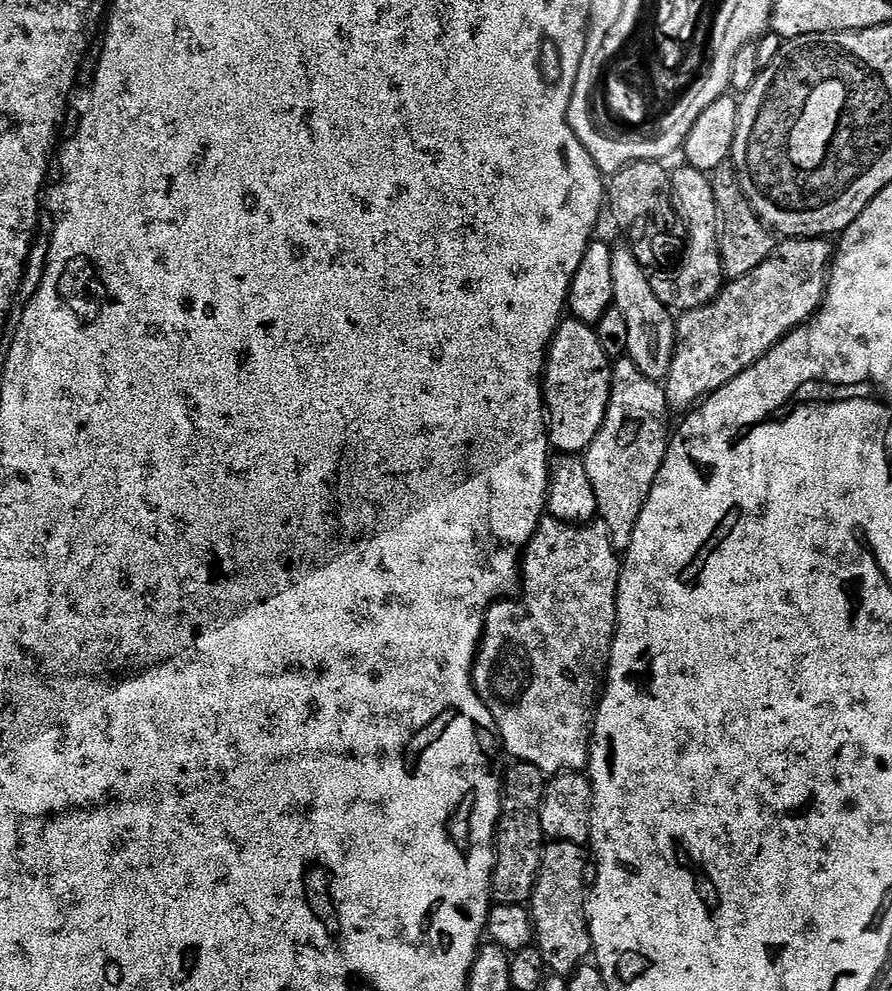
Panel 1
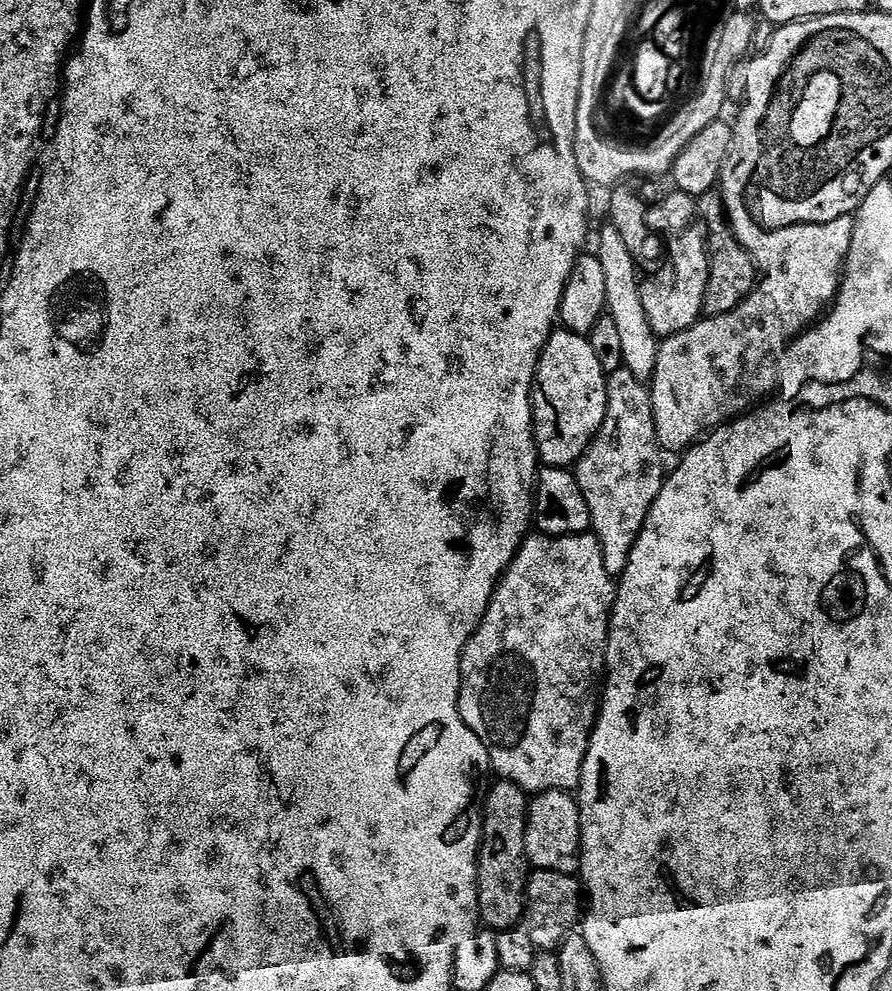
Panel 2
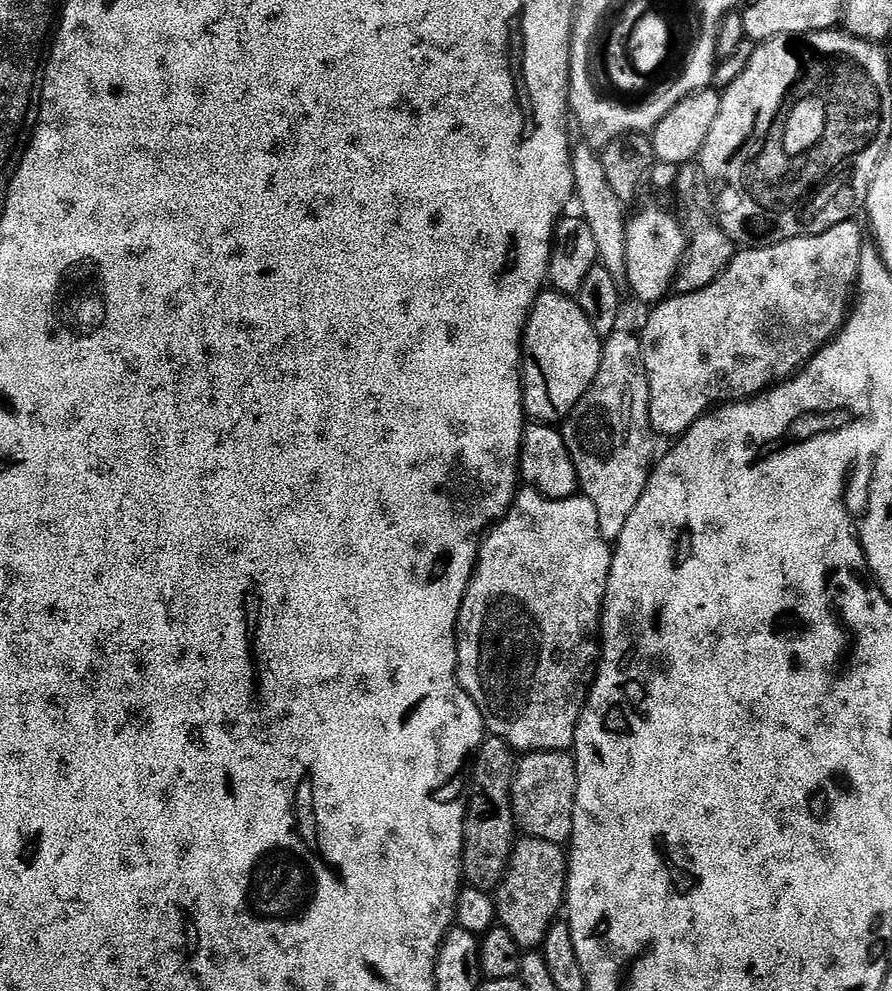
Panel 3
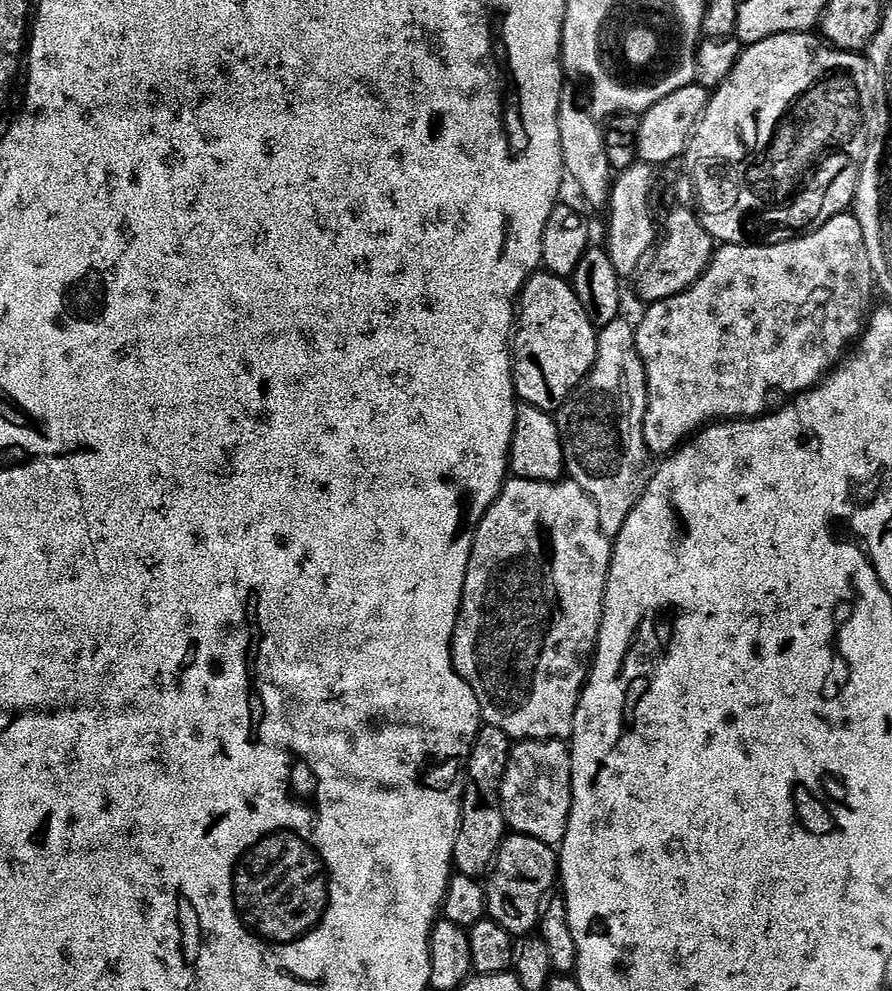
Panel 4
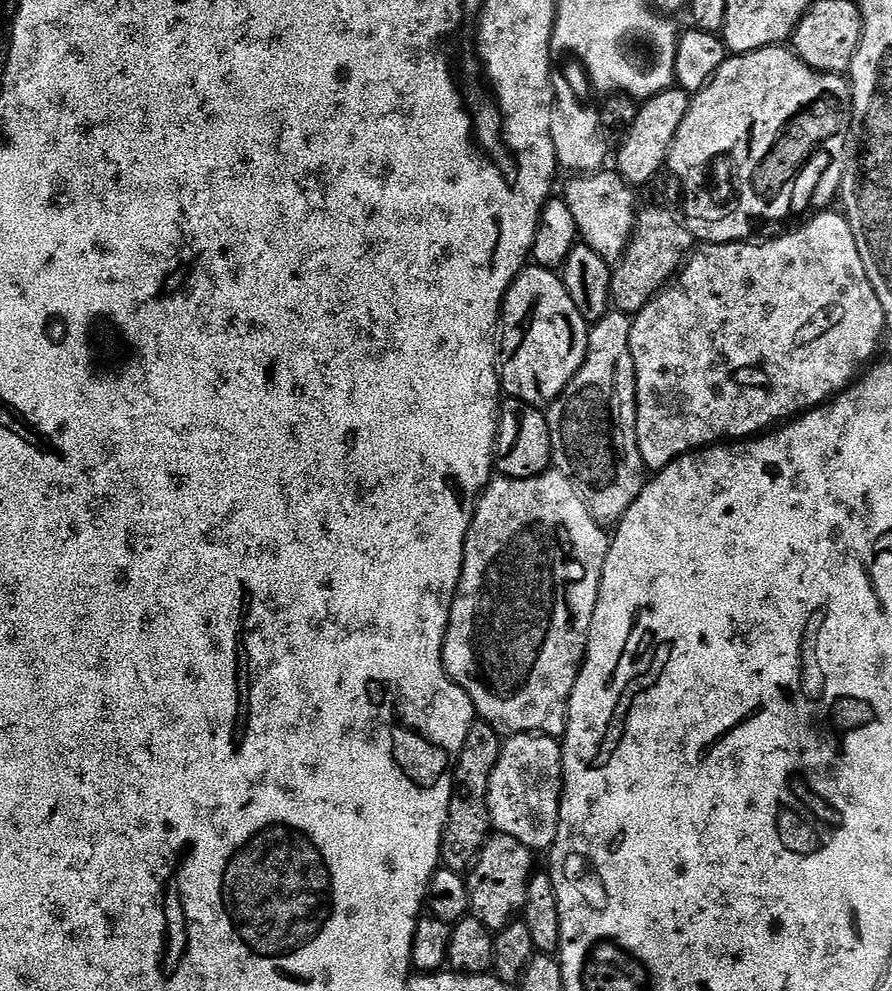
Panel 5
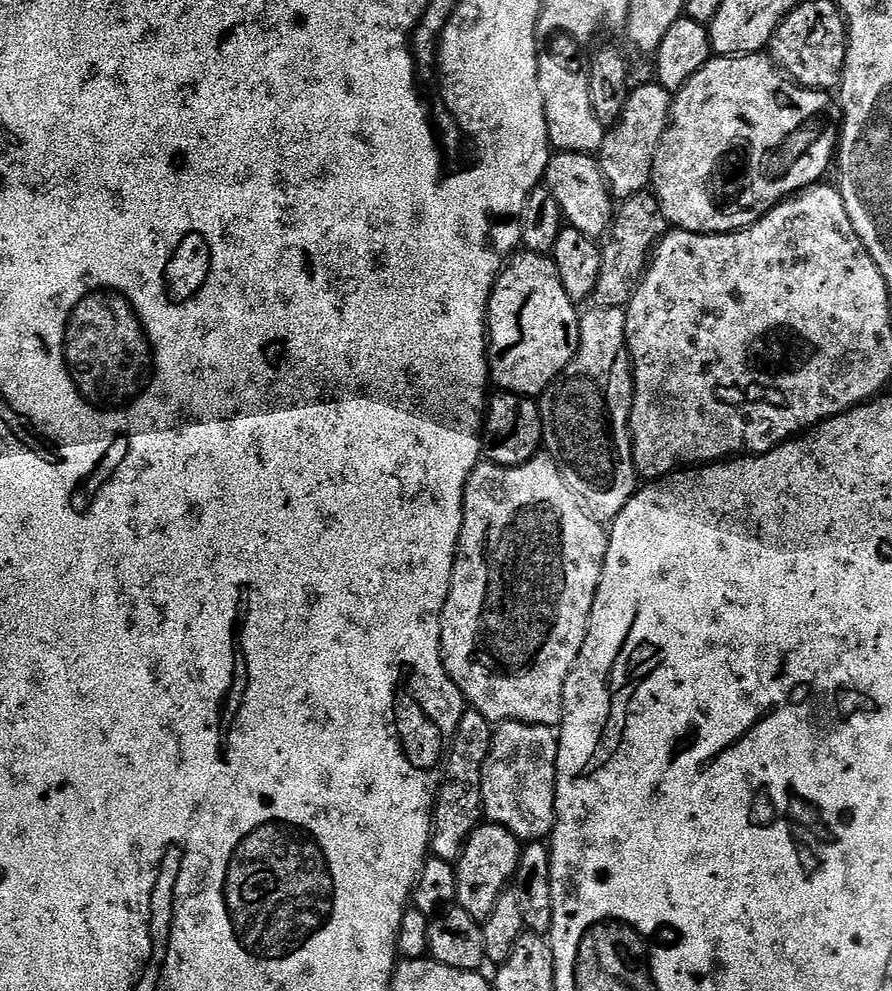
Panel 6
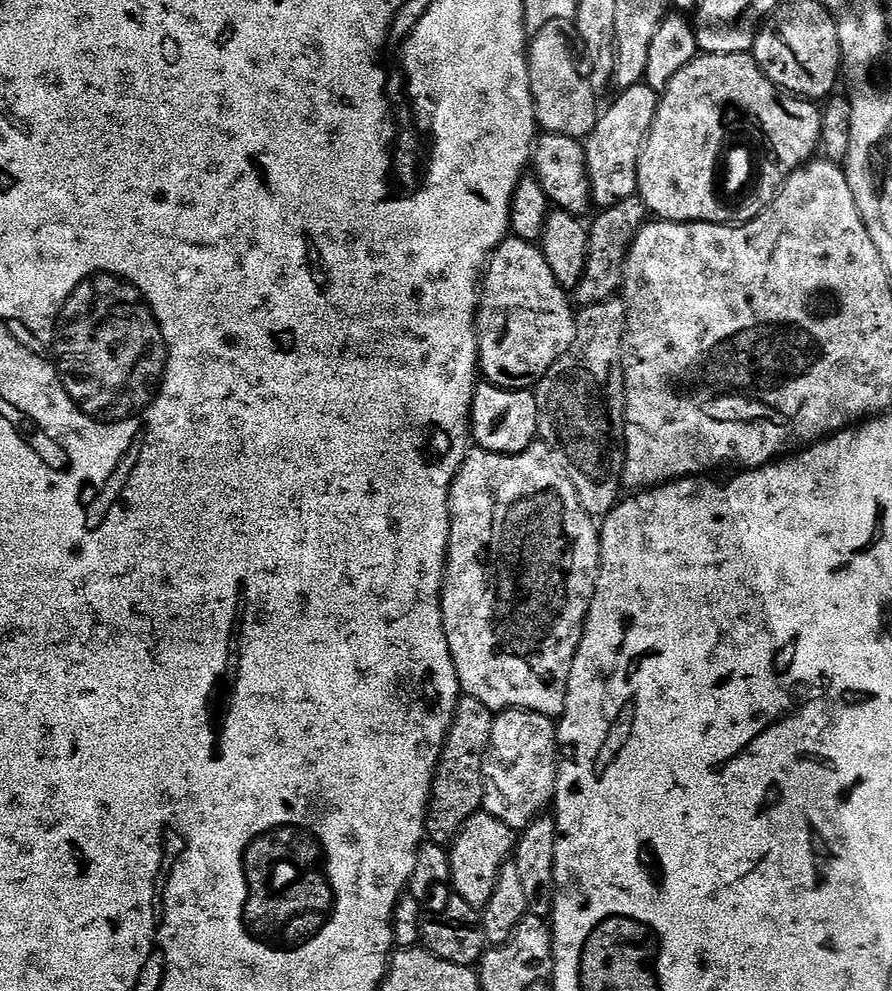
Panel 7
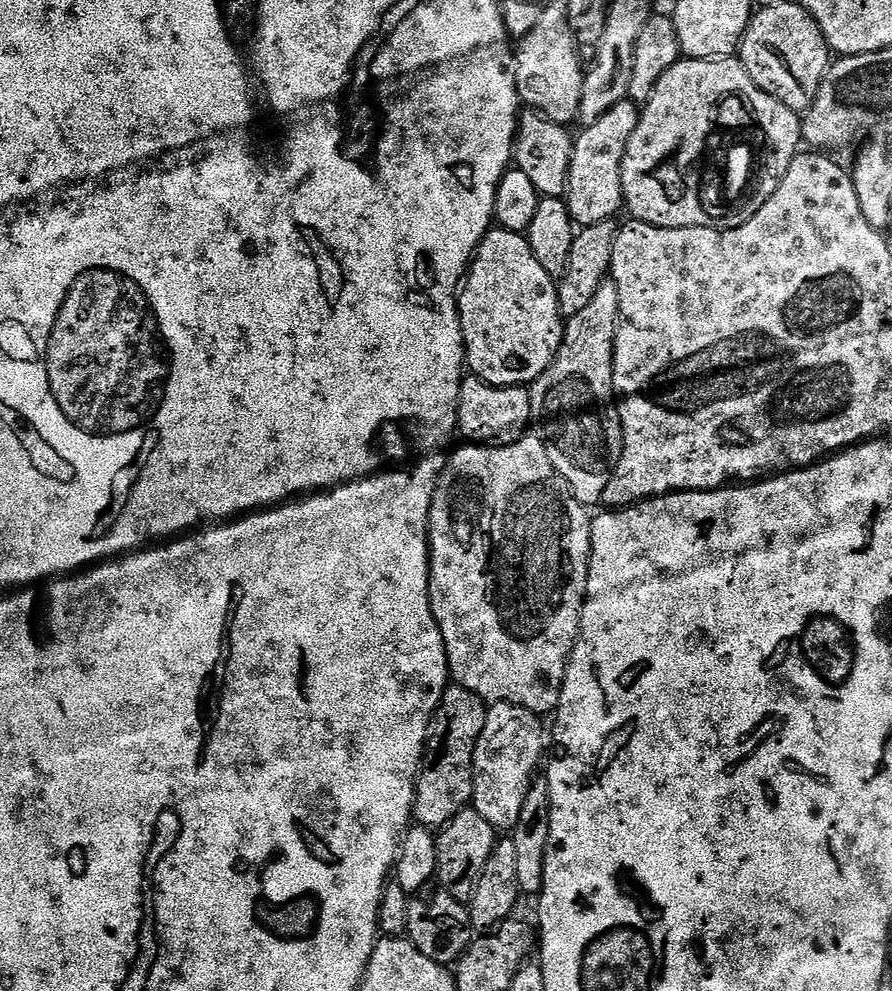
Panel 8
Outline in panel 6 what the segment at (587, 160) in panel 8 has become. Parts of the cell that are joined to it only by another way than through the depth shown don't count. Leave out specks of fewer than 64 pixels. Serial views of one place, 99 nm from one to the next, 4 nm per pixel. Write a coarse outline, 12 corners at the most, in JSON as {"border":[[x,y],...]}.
{"border":[[659,82],[633,87],[604,148],[621,148],[636,194],[672,115]]}

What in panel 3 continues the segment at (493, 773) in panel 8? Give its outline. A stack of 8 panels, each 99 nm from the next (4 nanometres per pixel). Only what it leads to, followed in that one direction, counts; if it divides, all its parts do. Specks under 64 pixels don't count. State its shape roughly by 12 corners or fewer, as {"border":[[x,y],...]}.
{"border":[[529,752],[514,768],[516,827],[572,839],[576,770]]}

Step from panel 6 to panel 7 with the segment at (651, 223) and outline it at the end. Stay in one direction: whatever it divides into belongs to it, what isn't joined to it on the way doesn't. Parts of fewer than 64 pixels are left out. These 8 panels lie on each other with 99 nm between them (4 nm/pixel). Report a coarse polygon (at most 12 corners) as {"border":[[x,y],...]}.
{"border":[[636,194],[590,224],[580,306],[613,299],[650,216]]}

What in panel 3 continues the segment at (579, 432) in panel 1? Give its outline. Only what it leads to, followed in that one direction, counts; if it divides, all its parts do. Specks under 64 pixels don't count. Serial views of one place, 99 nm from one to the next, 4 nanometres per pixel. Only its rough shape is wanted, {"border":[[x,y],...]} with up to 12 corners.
{"border":[[541,292],[524,328],[525,413],[567,421],[602,337],[571,295]]}

